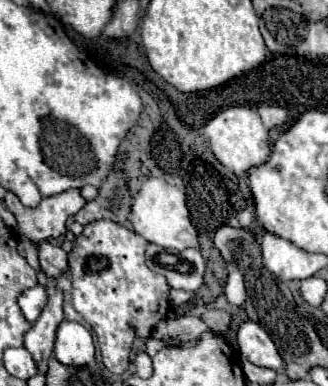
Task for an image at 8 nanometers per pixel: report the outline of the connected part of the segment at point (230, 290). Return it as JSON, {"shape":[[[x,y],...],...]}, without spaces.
{"shape":[[[239,268],[231,270],[229,272],[229,278],[227,278],[227,284],[225,284],[225,296],[229,300],[229,304],[235,304],[235,306],[241,306],[247,298],[247,288],[245,288],[245,278],[243,278],[243,272]]]}

